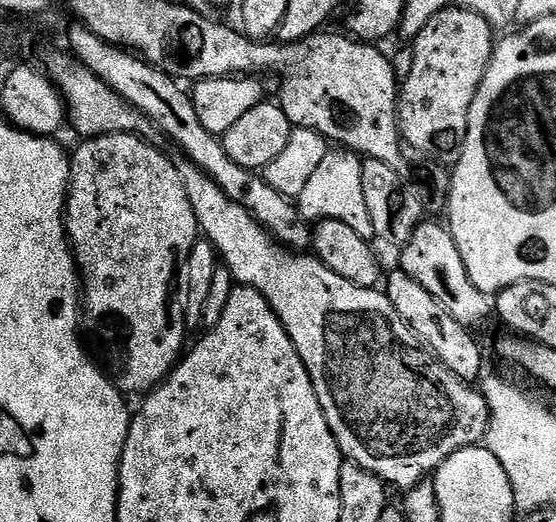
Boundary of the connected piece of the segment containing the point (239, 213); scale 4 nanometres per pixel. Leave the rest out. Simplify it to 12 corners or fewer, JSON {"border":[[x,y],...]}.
{"border":[[174,160],[289,333],[344,460],[406,493],[484,442],[482,390],[382,290]]}

